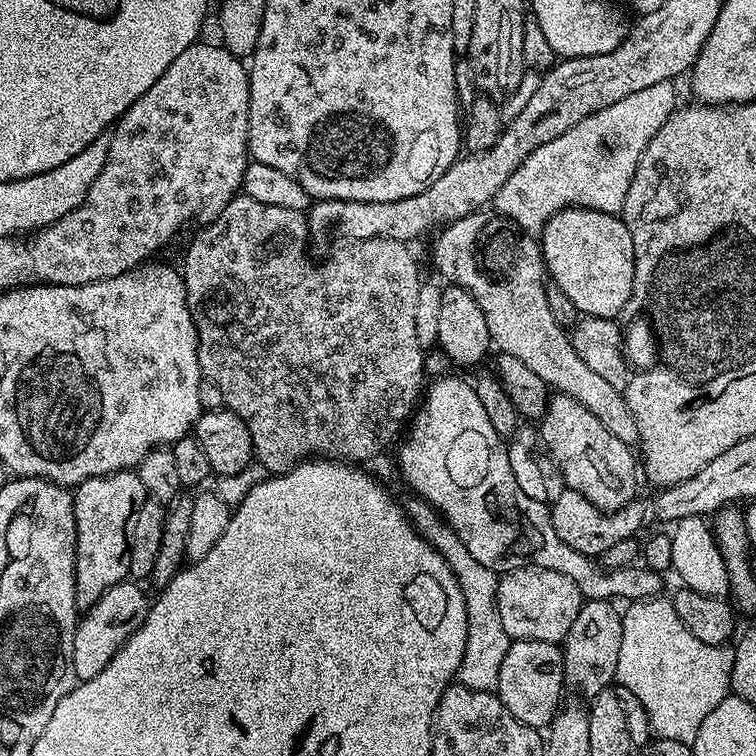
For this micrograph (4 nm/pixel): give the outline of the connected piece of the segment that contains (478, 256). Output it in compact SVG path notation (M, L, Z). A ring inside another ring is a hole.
M488 210L474 211L439 229L440 237L432 248L433 266L448 279L449 285L466 289L476 299L478 306L482 306L493 345L497 349L500 347L499 351L503 355L518 358L518 362L522 362L529 370L534 370L534 374L538 374L538 378L542 378L542 382L546 382L549 389L555 390L559 395L582 402L582 406L586 406L586 410L590 410L590 414L594 414L594 418L598 418L598 422L602 422L602 426L606 426L606 430L610 430L610 434L614 434L614 438L618 438L623 444L639 445L638 424L634 422L627 395L614 390L614 386L607 384L595 370L586 366L586 362L582 362L582 358L578 358L578 350L574 350L571 335L555 322L550 312L544 255L540 252L537 237L524 233L513 220L508 220L495 211L484 211Z

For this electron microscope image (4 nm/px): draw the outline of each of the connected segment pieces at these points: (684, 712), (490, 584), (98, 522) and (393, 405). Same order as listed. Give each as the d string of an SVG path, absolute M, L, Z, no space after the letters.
M664 596L631 601L625 607L622 618L622 643L615 683L630 690L630 694L638 698L648 716L649 729L659 739L692 745L698 738L698 730L702 730L702 722L706 722L706 714L710 714L718 702L730 695L729 684L735 660L733 649L723 644L707 644L694 638L694 634L690 634L690 630L686 630L678 618L671 599Z
M412 498L406 504L406 511L412 525L416 527L417 534L424 539L452 568L456 580L462 585L469 597L484 592L484 600L468 600L468 633L466 634L466 650L460 663L458 673L459 683L464 684L470 690L479 692L496 692L498 686L498 674L502 671L502 658L506 658L506 650L510 643L510 637L504 632L502 618L498 618L498 606L496 605L496 582L497 573L491 571L462 543L462 538L454 534L454 530L445 522L443 516L431 508L425 500Z
M139 471L115 472L109 476L91 476L86 482L75 485L72 501L74 502L74 522L76 523L76 607L87 610L106 590L115 584L123 584L129 579L128 571L128 525L132 514L149 499L148 491L142 486Z
M243 194L235 196L212 223L203 225L199 230L201 232L193 238L192 245L184 256L182 275L186 286L186 302L190 306L190 314L196 324L196 335L199 338L201 375L218 386L222 391L225 407L238 414L250 430L253 455L257 463L263 465L270 474L280 475L309 458L337 462L364 462L360 460L374 459L396 435L401 435L421 399L422 389L426 384L426 352L420 347L416 329L418 290L422 277L420 268L408 249L411 247L403 240L375 236L369 240L349 243L345 252L330 257L325 264L316 264L311 268L308 265L308 256L304 253L308 248L308 240L310 241L307 215L304 212L282 210L282 206L265 206L262 202L254 202L254 198Z

